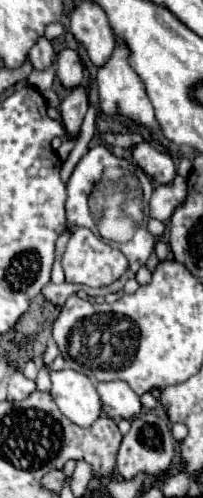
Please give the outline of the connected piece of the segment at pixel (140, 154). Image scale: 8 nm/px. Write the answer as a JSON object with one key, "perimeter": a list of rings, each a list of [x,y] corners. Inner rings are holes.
{"perimeter":[[[142,142],[132,150],[134,162],[158,184],[170,184],[176,178],[176,166],[166,152],[158,152],[152,144]]]}

